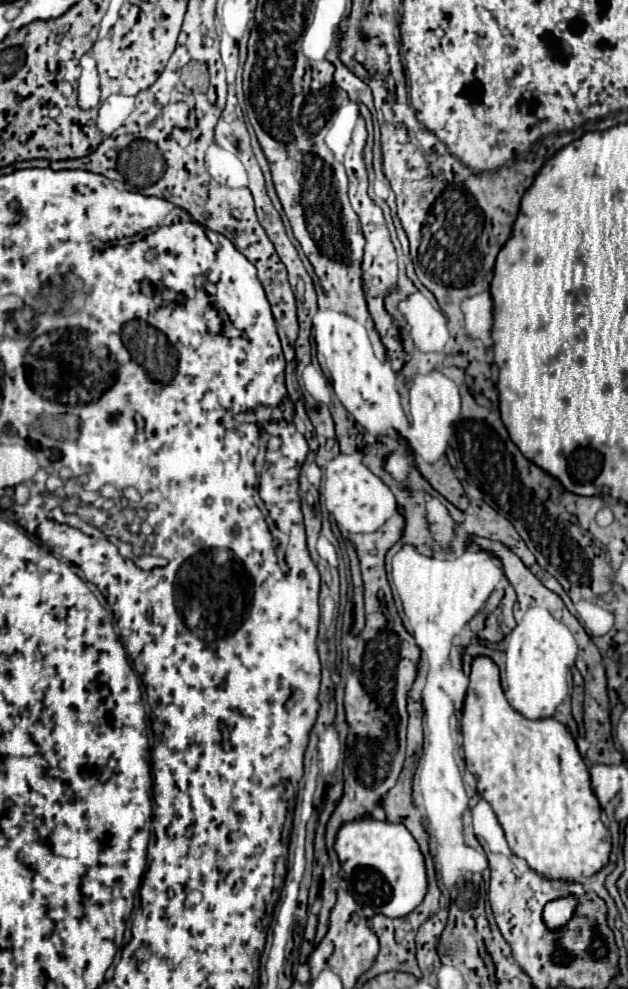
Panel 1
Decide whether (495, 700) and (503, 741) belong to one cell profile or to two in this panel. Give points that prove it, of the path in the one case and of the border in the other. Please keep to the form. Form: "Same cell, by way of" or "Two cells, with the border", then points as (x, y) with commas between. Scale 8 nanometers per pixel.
Same cell, by way of (495, 721)

